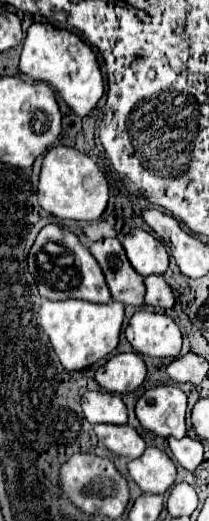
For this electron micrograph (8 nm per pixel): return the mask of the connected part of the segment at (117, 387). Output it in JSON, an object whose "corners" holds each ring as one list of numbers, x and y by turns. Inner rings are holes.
{"corners":[[118,353,98,367,94,377,110,393,130,393,144,383,146,365,138,353]]}

